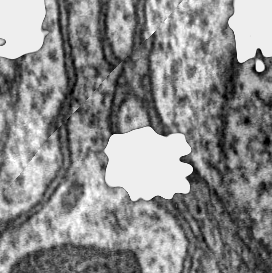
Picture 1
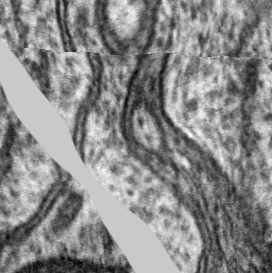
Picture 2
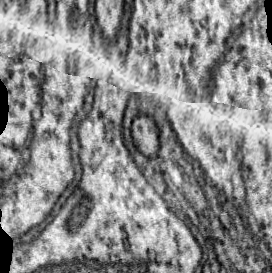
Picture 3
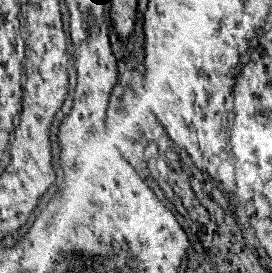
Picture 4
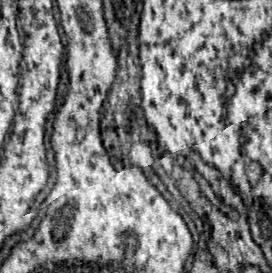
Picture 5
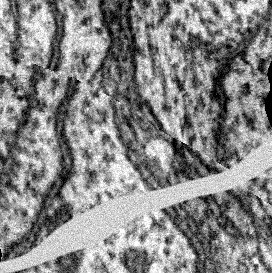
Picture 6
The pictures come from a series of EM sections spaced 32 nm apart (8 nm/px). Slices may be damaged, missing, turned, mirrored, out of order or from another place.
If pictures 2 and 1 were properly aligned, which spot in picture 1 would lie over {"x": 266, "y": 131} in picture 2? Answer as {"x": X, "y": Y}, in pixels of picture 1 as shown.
{"x": 244, "y": 135}

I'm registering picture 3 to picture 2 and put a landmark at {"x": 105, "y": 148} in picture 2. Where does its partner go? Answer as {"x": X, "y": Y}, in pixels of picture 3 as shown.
{"x": 104, "y": 156}

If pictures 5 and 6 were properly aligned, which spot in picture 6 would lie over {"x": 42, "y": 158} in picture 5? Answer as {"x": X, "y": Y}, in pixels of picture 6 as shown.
{"x": 56, "y": 147}

